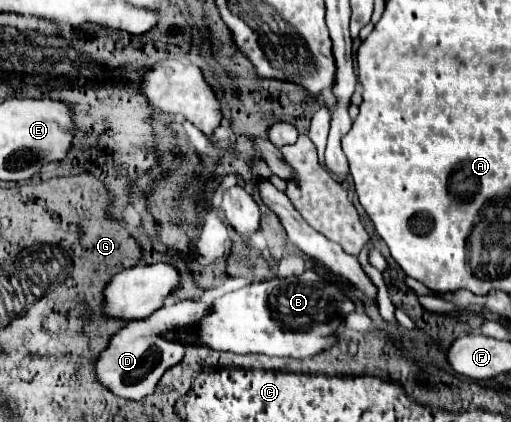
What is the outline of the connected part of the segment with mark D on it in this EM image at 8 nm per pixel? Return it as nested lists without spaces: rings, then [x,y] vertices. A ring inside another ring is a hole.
[[[177,299],[177,301],[169,301],[165,307],[161,307],[157,313],[153,313],[147,319],[127,321],[119,329],[119,333],[113,335],[107,349],[101,351],[101,355],[95,363],[97,379],[101,381],[101,385],[105,385],[109,391],[113,391],[119,397],[135,399],[135,401],[145,399],[147,395],[151,395],[155,391],[161,375],[169,367],[177,365],[183,359],[185,349],[189,347],[187,343],[167,339],[165,335],[175,329],[181,329],[185,333],[195,333],[201,317],[207,317],[209,313],[213,313],[213,307],[203,301]]]

